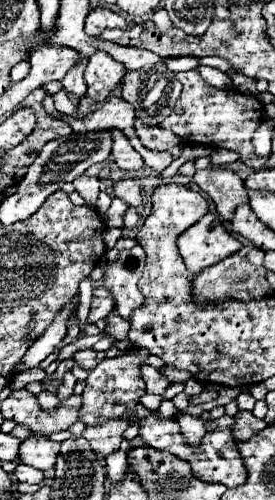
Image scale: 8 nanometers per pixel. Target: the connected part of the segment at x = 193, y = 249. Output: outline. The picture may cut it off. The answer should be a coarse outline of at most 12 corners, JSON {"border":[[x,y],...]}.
{"border":[[205,214],[177,238],[187,270],[235,254],[241,242],[217,214]]}

